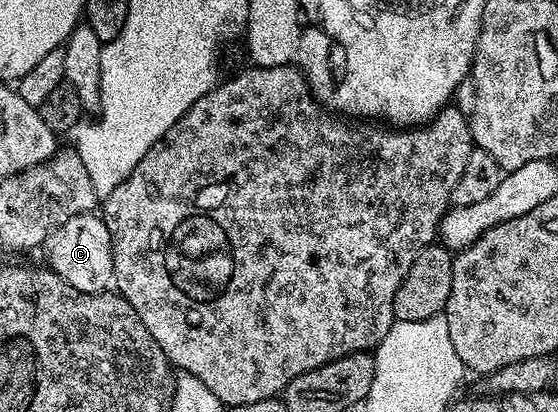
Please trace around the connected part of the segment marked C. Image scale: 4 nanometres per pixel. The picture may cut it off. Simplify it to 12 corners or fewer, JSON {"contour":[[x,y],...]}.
{"contour":[[97,212],[50,233],[49,268],[76,291],[114,279],[110,232]]}

